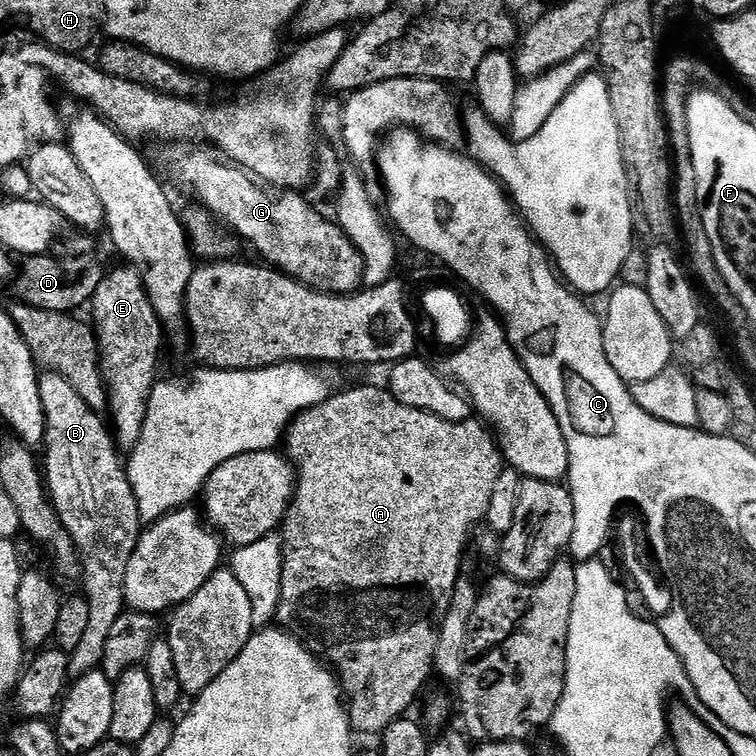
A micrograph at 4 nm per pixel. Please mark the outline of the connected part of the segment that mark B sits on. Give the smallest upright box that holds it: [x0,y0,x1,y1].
[40,372,142,677]

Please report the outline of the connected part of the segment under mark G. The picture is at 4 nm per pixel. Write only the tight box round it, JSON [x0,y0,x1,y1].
[160,142,364,296]

